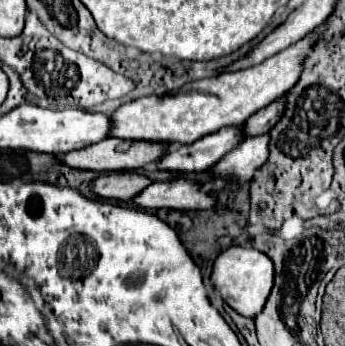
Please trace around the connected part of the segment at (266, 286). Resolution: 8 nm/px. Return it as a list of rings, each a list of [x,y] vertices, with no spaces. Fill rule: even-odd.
[[[232,246],[224,250],[214,262],[212,270],[212,286],[216,288],[218,296],[240,316],[254,318],[264,308],[268,294],[274,284],[274,264],[268,260],[266,254],[254,250],[252,246]]]

